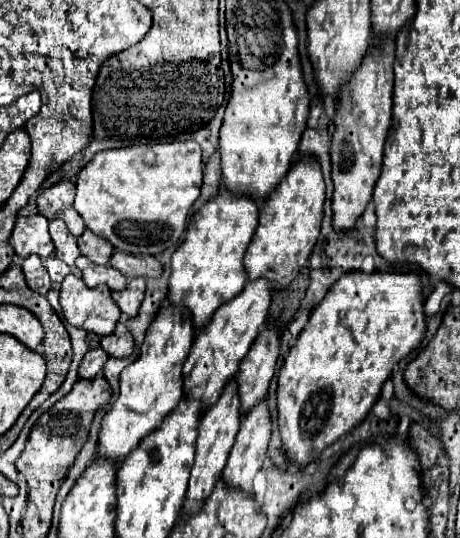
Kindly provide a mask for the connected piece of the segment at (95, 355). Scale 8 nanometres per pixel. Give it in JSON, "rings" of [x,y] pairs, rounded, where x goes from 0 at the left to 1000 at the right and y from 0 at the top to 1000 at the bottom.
{"rings":[[[207,647],[207,651],[193,651],[185,662],[180,662],[180,673],[172,680],[172,699],[176,703],[207,703],[224,691],[224,680],[233,673],[233,654],[224,654],[220,647]]]}

